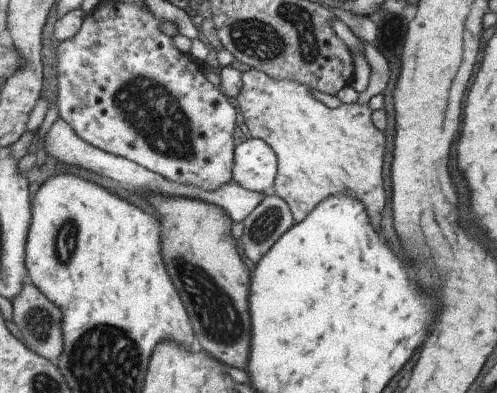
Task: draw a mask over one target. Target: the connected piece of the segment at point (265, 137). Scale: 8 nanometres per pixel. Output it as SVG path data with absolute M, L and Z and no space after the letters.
M251 69L241 75L242 85L239 94L235 97L238 102L239 110L241 110L241 116L243 116L243 122L249 130L249 134L253 139L261 139L265 144L269 145L269 148L274 152L276 156L276 173L274 181L270 191L275 193L279 198L282 198L289 207L291 216L293 217L294 224L299 224L322 200L327 197L332 197L340 194L351 195L356 197L363 205L365 212L367 212L367 218L371 220L373 228L379 228L379 210L383 208L385 204L385 194L383 194L383 178L381 178L381 172L383 172L383 166L381 166L381 160L383 160L383 152L385 152L385 134L371 122L370 116L372 110L369 109L367 103L357 104L349 103L348 105L340 105L337 108L328 108L320 101L309 95L307 90L311 88L305 85L296 83L295 81L277 81L268 77L265 73L254 71Z

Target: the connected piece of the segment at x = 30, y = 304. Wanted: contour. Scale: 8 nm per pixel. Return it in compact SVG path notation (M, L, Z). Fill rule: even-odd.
M31 283L22 286L22 289L10 300L12 306L11 319L17 326L17 332L21 336L21 342L33 350L33 354L55 360L61 352L61 331L59 309L39 292Z

